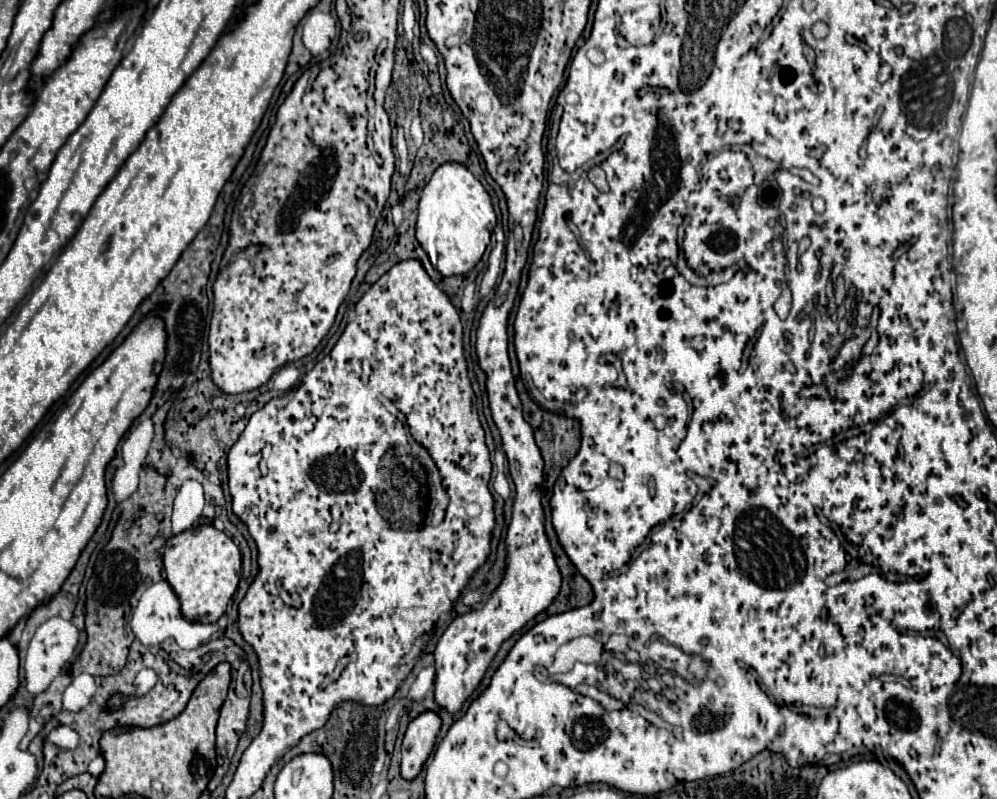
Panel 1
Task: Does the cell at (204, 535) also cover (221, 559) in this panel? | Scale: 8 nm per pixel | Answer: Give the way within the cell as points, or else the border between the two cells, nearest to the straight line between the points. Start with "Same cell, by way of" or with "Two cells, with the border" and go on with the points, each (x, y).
Same cell, by way of (216, 560)

